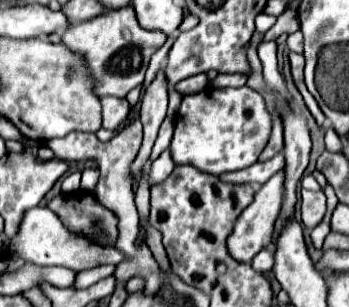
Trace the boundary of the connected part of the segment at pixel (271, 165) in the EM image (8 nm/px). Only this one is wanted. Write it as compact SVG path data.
M277 152L273 158L265 160L265 162L255 162L251 168L239 170L239 172L229 172L229 174L221 174L219 180L227 180L229 184L253 184L255 188L259 188L261 184L265 184L273 174L281 172L285 166L283 154Z

